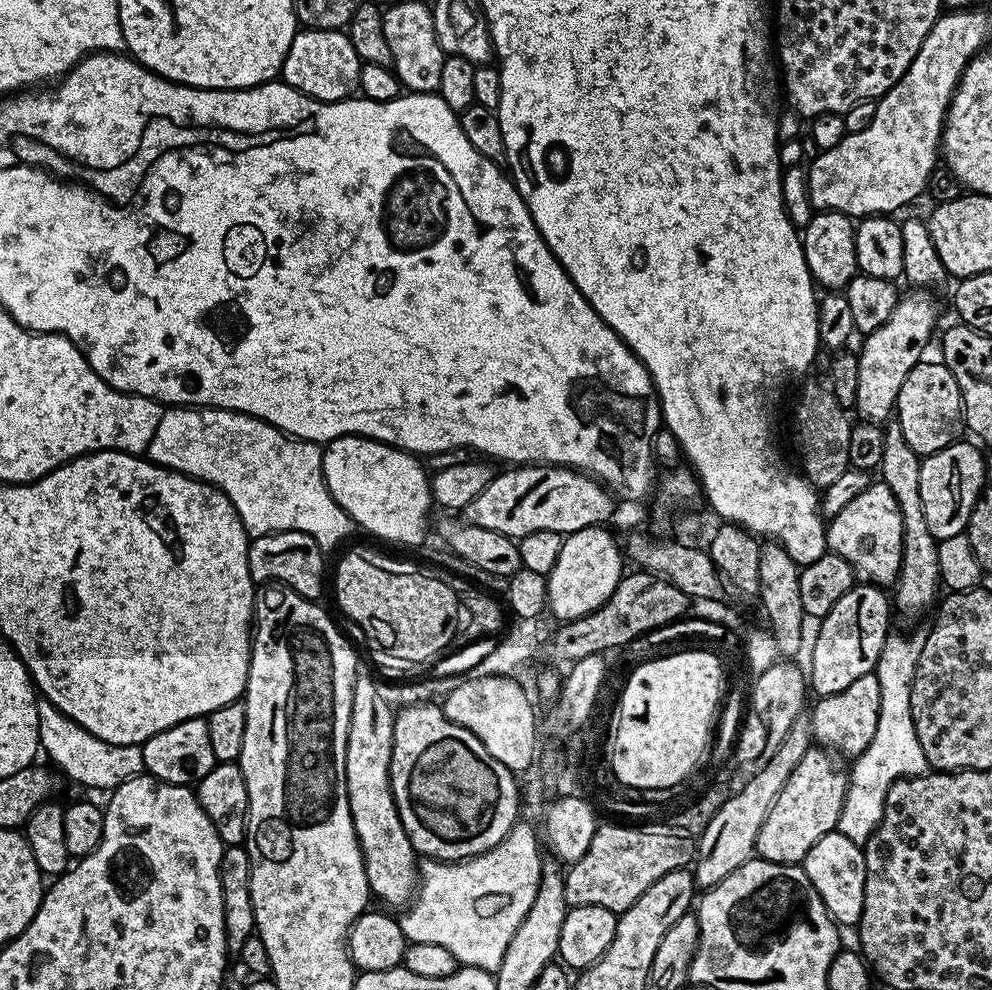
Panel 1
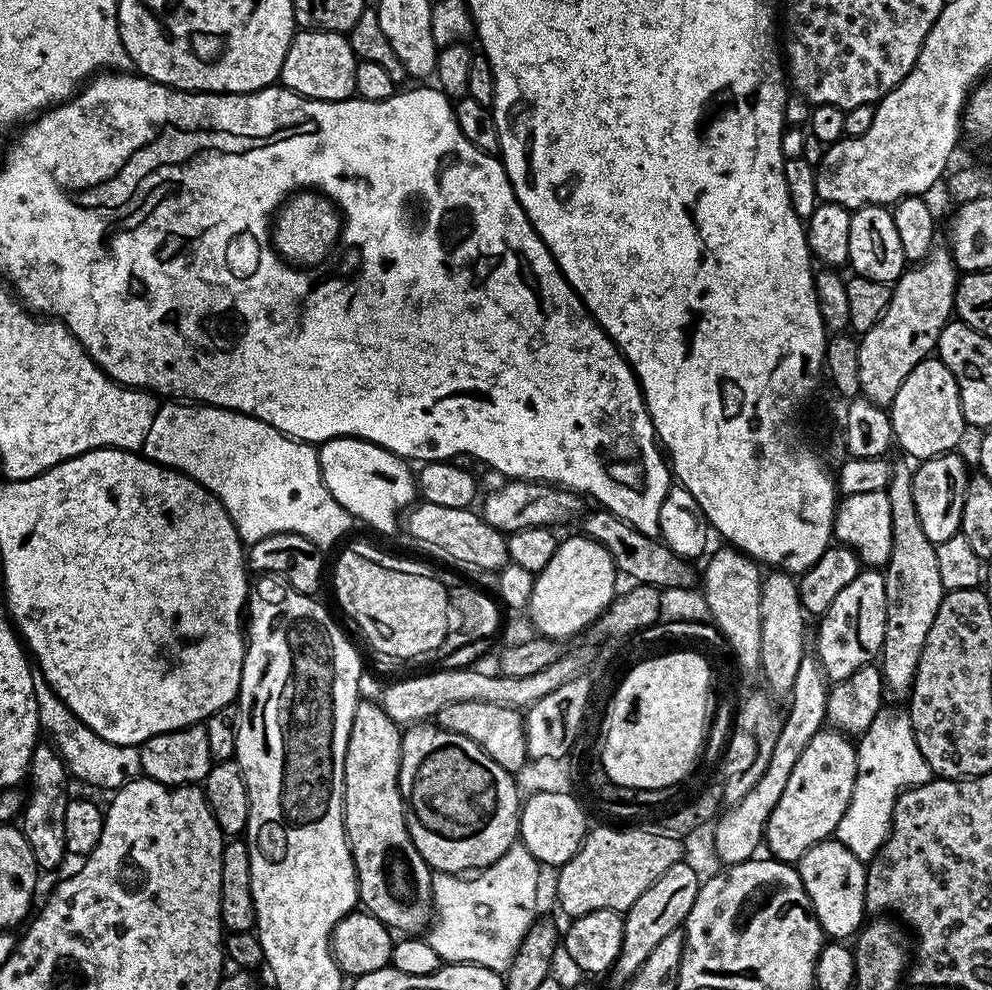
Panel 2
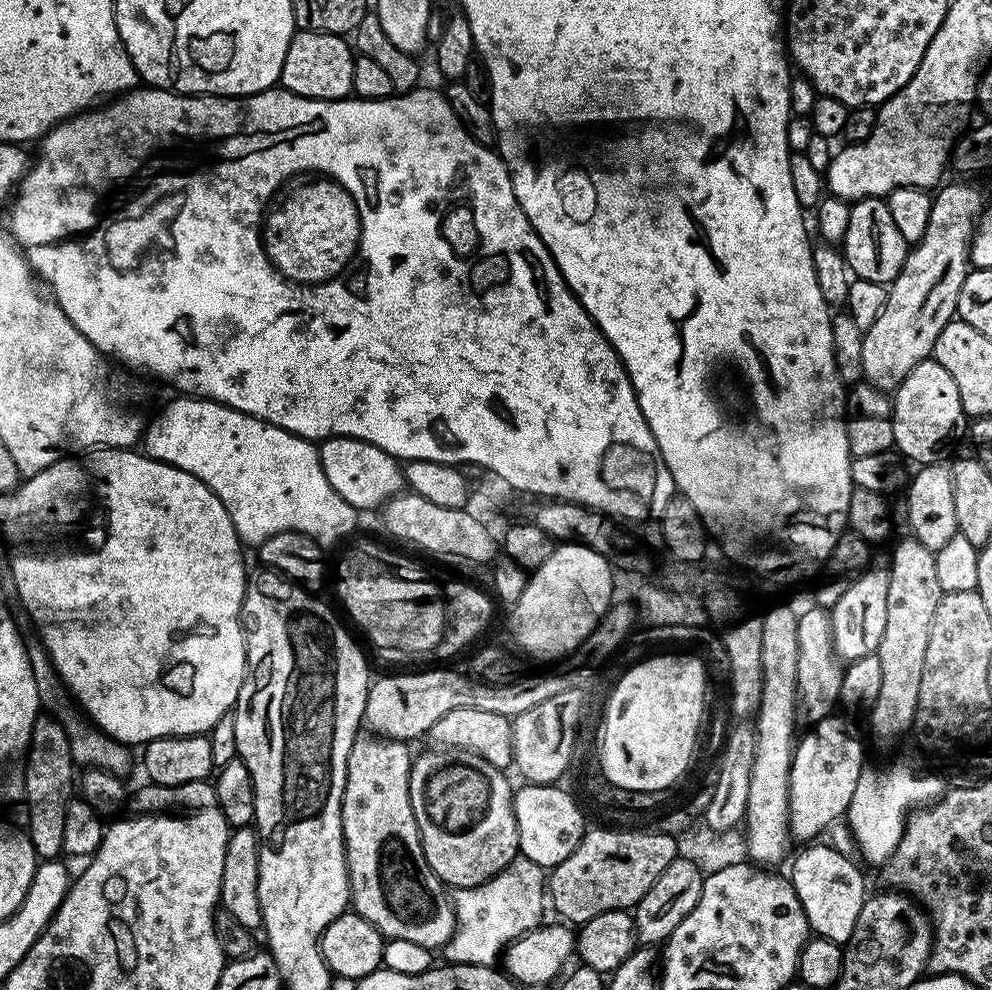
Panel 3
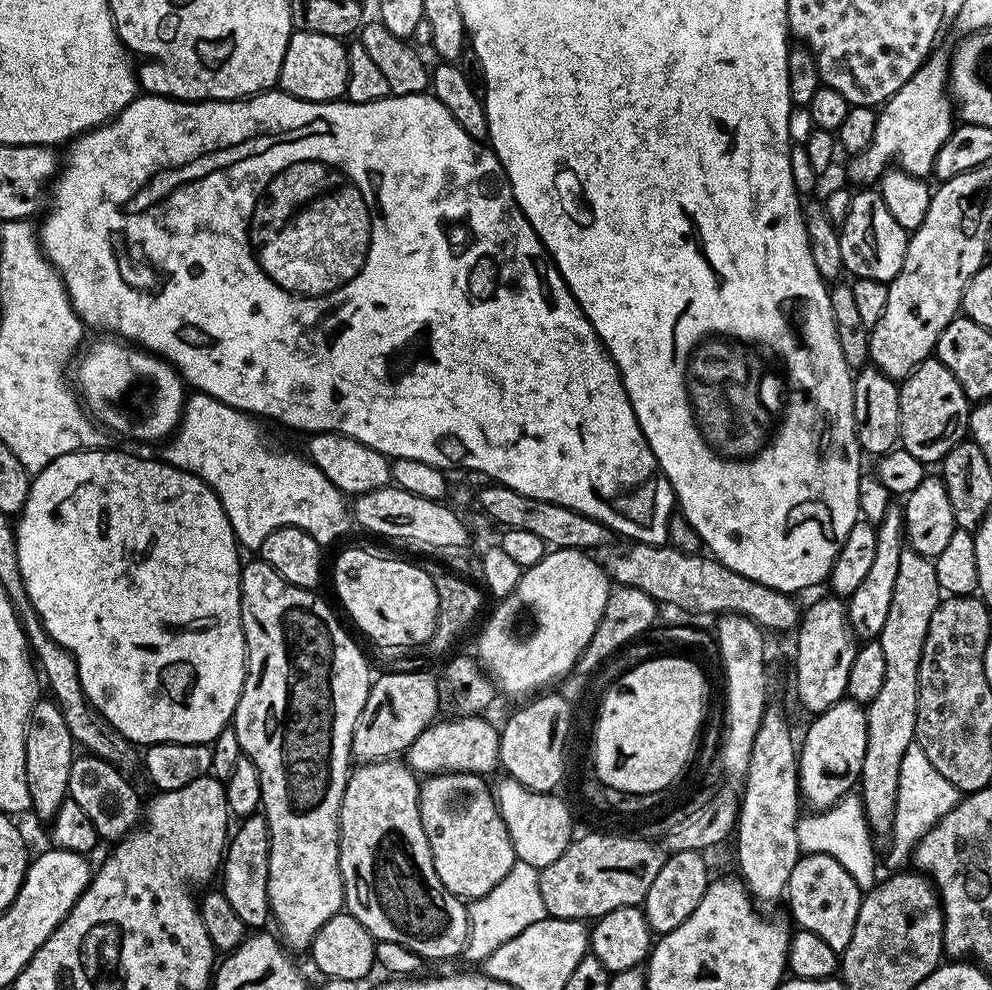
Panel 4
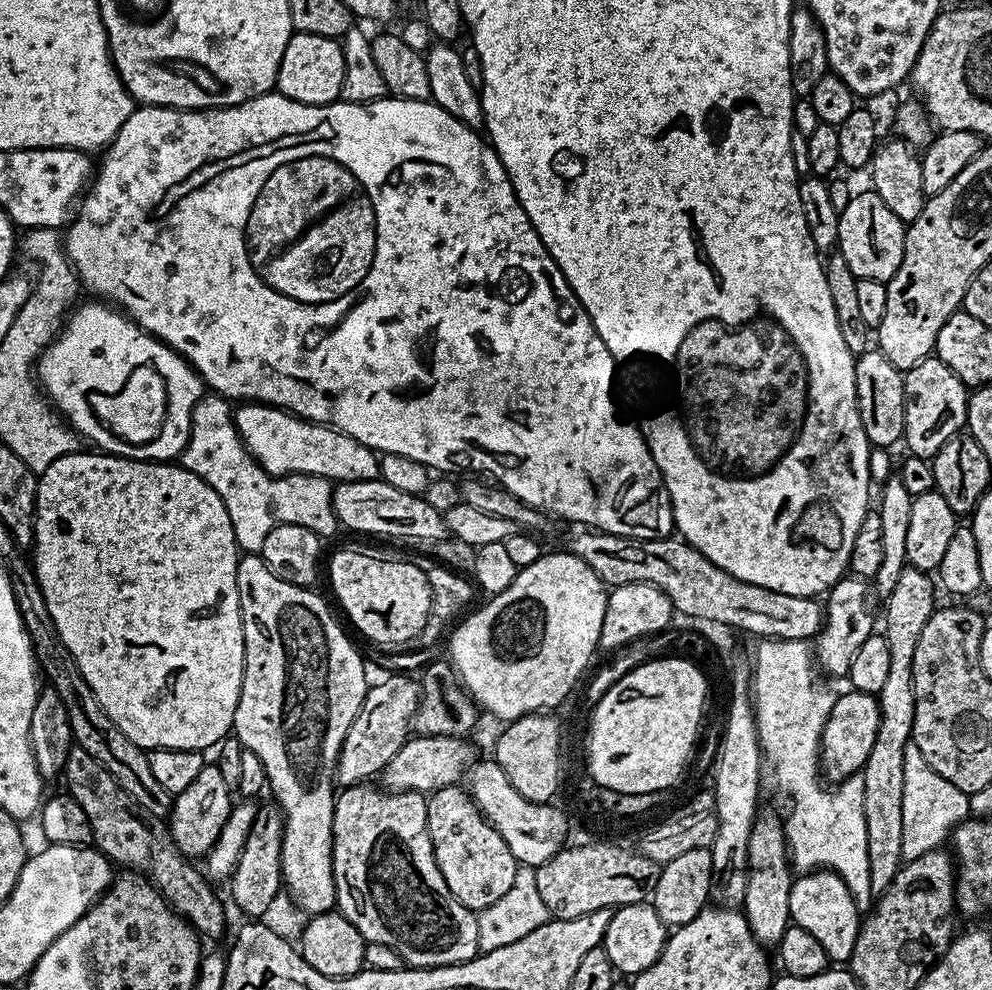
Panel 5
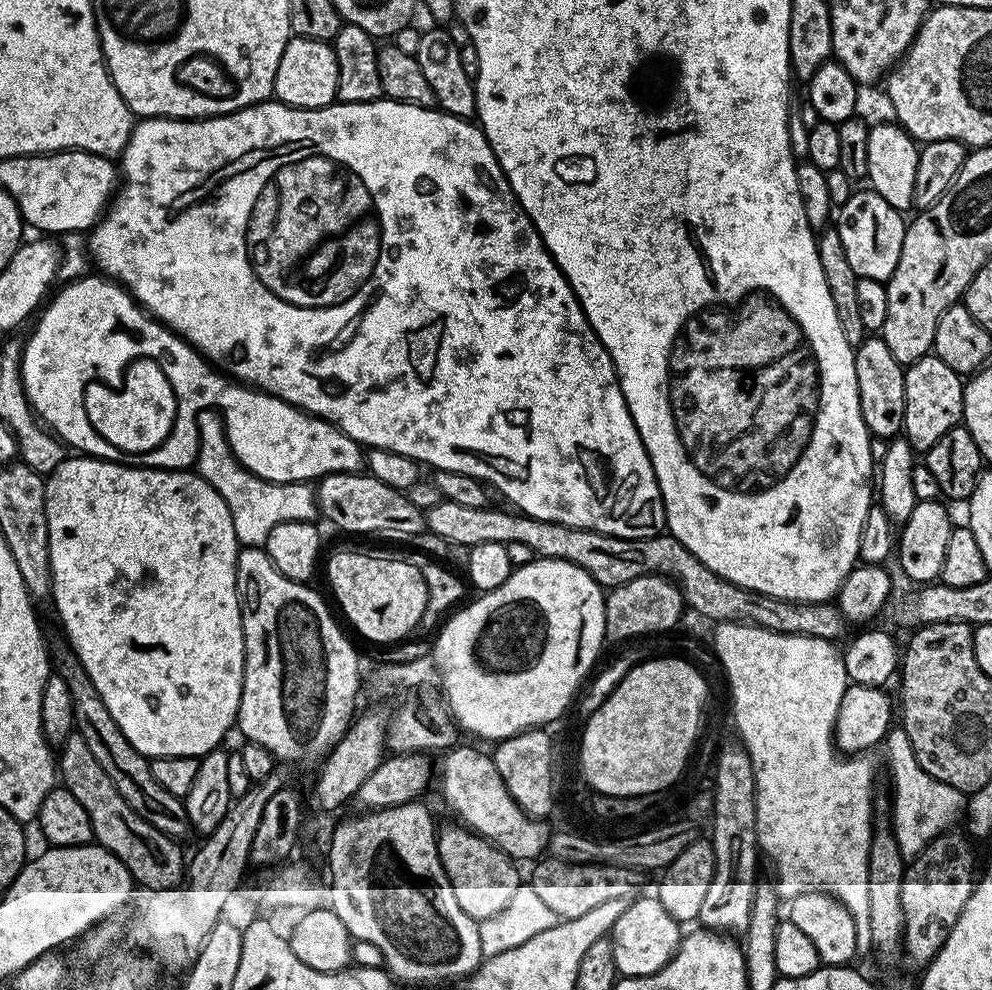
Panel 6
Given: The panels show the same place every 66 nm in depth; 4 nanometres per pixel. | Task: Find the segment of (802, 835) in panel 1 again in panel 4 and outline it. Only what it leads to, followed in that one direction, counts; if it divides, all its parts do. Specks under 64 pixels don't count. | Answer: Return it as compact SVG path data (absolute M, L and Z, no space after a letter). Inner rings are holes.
M842 699L830 710L811 717L812 725L798 748L800 794L809 809L823 810L834 807L857 787L862 770L862 758L866 758L867 711L855 700Z

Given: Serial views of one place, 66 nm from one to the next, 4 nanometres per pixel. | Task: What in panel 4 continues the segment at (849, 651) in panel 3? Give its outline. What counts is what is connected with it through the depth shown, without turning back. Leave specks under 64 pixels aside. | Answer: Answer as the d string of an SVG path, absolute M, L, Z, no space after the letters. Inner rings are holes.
M889 503L886 514L876 524L876 533L878 547L874 562L870 566L870 574L866 574L866 582L862 582L862 586L858 586L858 590L854 590L854 594L846 600L848 619L853 633L860 638L879 637L882 626L886 626L890 598L894 598L894 577L898 575L898 558L902 558L902 550L906 547L904 510L899 503Z

